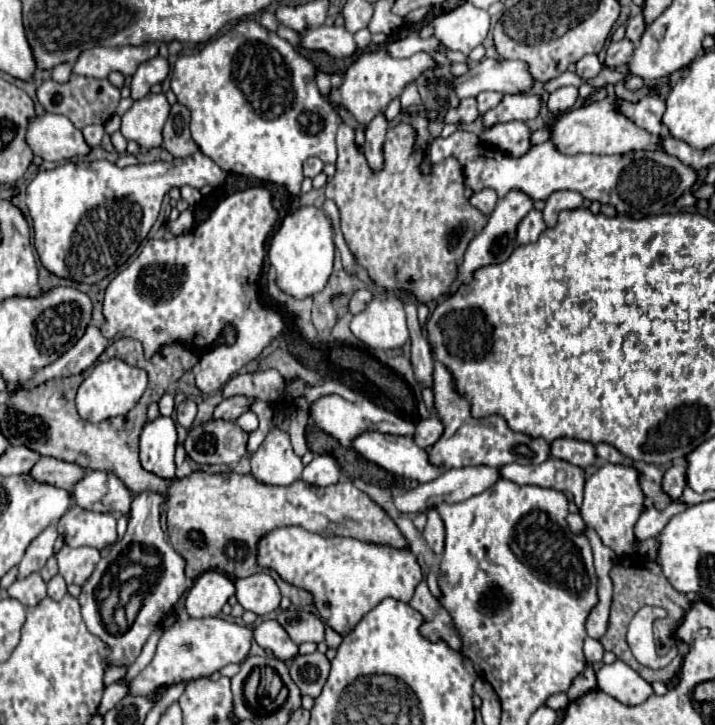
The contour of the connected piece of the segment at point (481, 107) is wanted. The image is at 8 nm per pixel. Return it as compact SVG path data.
M486 91L486 93L480 93L476 99L478 99L478 111L480 111L480 115L484 115L488 109L496 107L502 101L502 93Z

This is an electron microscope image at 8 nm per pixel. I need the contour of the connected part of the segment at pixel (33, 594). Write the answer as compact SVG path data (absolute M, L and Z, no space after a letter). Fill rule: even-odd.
M38 573L28 575L26 579L18 579L8 587L8 595L18 599L22 605L30 607L40 603L46 597L46 583Z

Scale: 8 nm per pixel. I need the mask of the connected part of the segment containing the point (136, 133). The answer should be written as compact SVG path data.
M164 93L152 95L134 101L134 105L122 115L120 133L130 141L136 141L144 149L162 145L162 127L168 119L170 103Z

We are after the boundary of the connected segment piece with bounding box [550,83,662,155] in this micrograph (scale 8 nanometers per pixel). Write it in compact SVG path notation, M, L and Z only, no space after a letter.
M608 83L608 97L602 101L594 101L586 107L570 109L568 113L560 115L556 123L550 127L552 131L552 141L558 147L558 151L566 155L576 155L576 153L596 153L596 155L614 155L614 153L628 153L628 151L662 151L662 137L660 135L650 135L648 131L642 131L636 127L630 119L626 119L622 113L616 111L614 105L614 87Z

